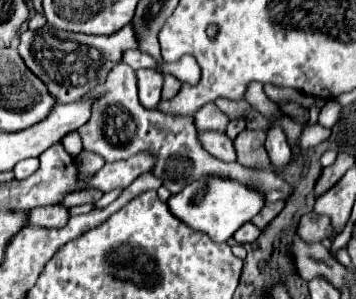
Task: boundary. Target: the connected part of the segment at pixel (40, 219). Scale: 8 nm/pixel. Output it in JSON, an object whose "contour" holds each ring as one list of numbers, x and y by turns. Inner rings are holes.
{"contour":[[51,205,51,207,33,207,27,215,29,225,37,227,61,227,69,219,69,213,63,205]]}

